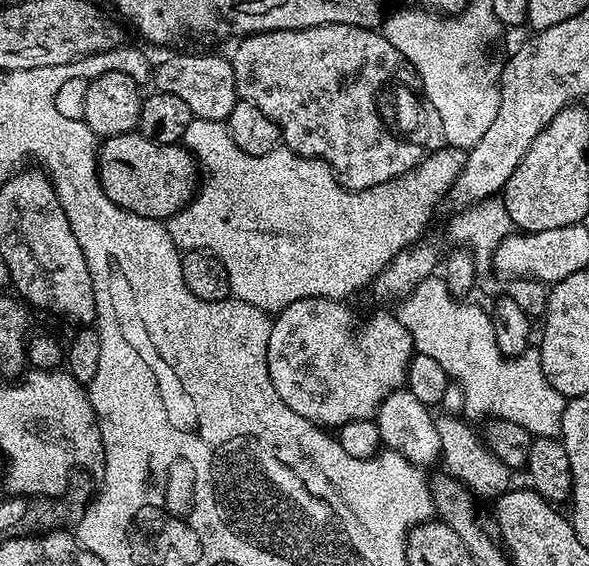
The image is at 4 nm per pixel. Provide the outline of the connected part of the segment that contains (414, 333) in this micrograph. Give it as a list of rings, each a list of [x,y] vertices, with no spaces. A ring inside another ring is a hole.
[[[433,274],[409,295],[398,301],[399,321],[409,330],[415,352],[434,358],[465,394],[462,415],[468,421],[488,418],[525,424],[535,430],[554,429],[563,417],[568,397],[563,396],[545,378],[538,351],[523,356],[503,356],[497,350],[497,338],[491,325],[491,312],[453,298],[442,275]]]

